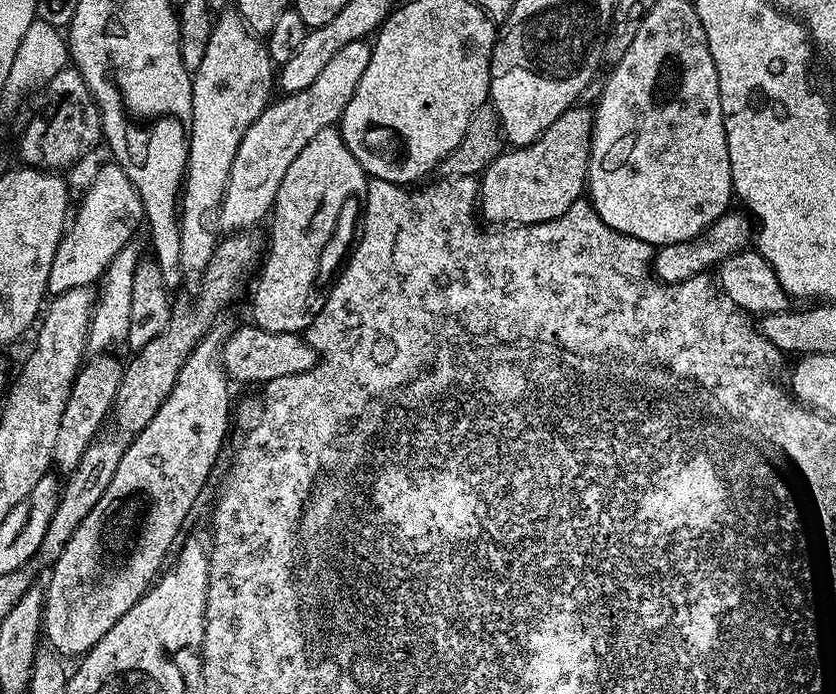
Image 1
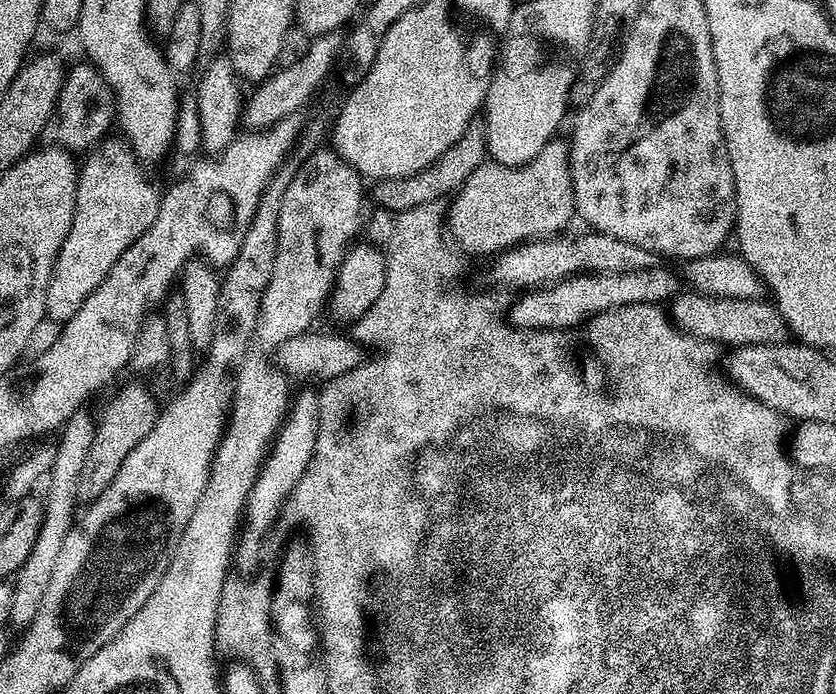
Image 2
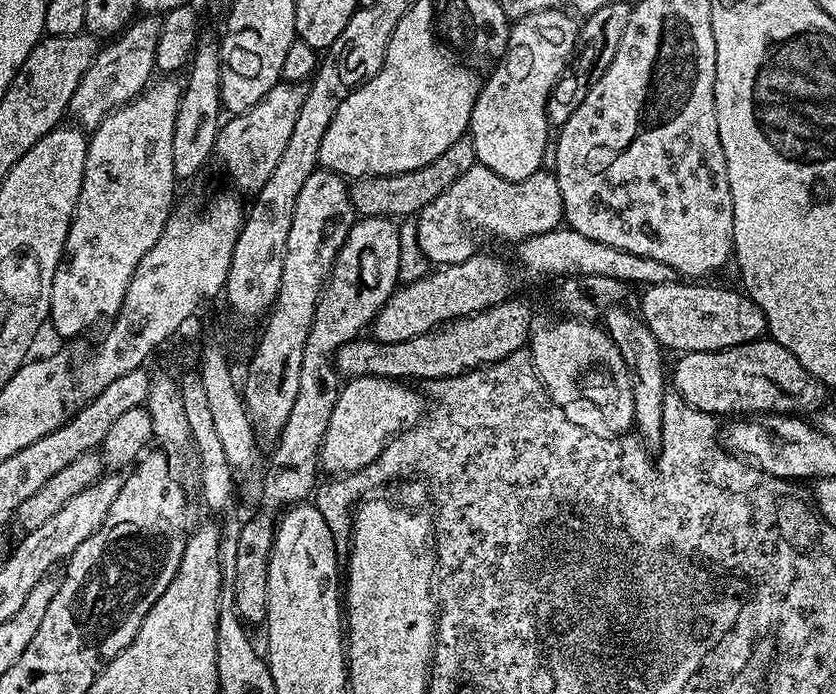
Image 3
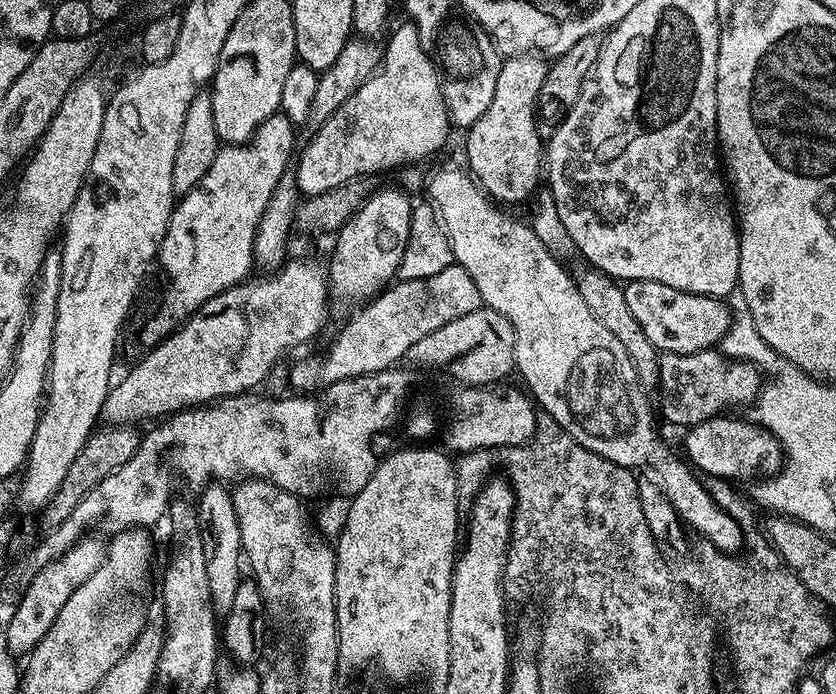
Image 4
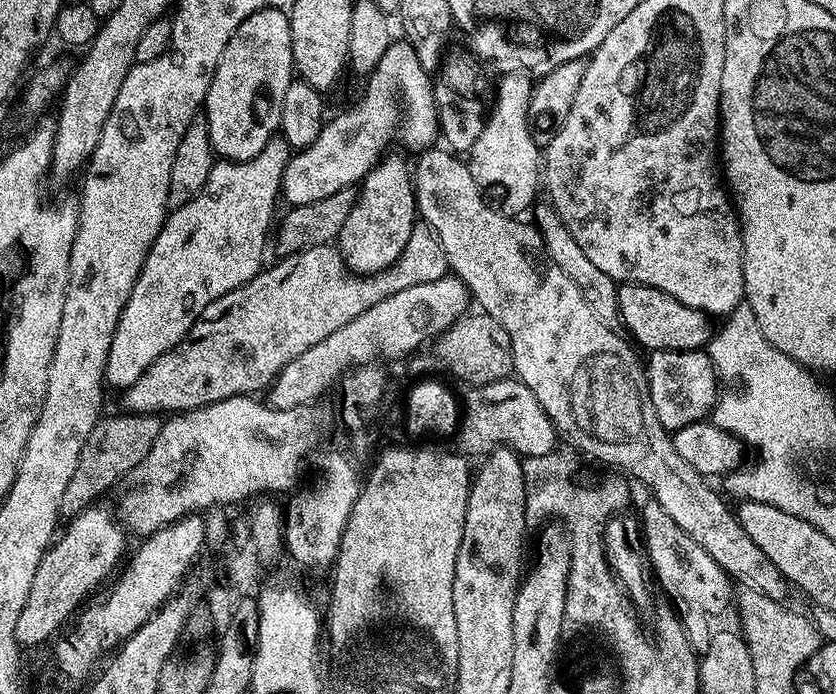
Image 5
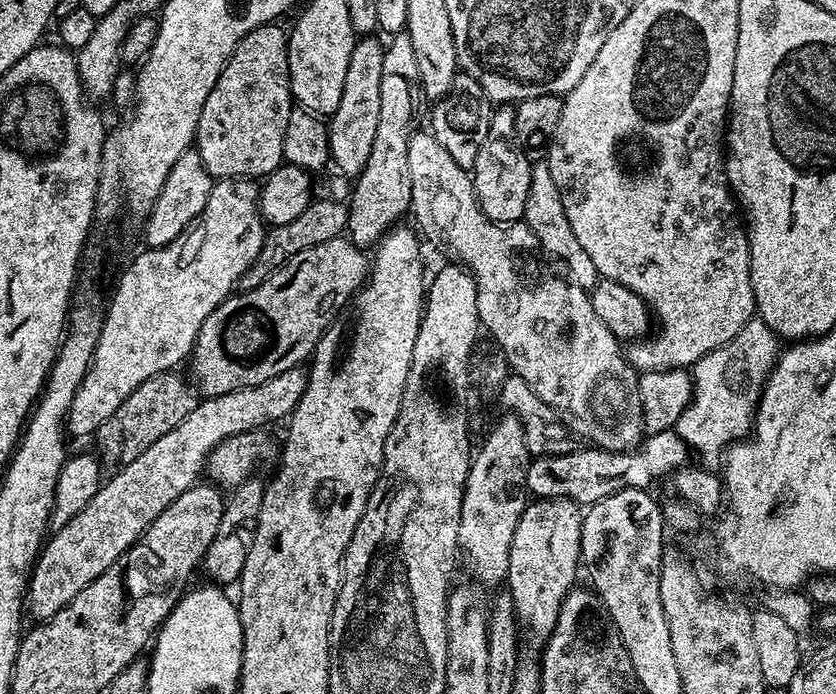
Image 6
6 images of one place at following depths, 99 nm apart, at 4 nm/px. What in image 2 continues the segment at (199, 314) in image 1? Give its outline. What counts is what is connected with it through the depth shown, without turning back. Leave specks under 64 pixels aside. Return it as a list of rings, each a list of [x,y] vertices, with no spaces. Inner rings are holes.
[[[128,384],[108,405],[104,413],[99,413],[96,421],[94,442],[90,442],[90,454],[86,454],[86,466],[82,466],[82,478],[78,478],[78,498],[81,502],[97,500],[114,482],[118,470],[122,470],[122,462],[130,455],[130,450],[154,430],[156,420],[160,416],[161,405],[156,404],[152,392],[144,384]]]

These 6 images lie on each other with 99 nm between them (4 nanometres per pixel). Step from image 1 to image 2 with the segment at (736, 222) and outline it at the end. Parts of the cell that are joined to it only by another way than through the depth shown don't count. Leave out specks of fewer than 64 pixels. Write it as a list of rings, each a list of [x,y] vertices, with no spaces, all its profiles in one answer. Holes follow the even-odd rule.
[[[657,266],[655,268],[646,268],[630,270],[624,273],[599,273],[599,274],[581,274],[572,275],[567,279],[557,280],[551,286],[533,287],[525,291],[524,296],[517,302],[513,308],[510,308],[510,323],[514,328],[538,328],[541,330],[569,330],[576,328],[592,319],[593,316],[609,312],[611,308],[621,308],[622,306],[632,306],[634,304],[659,304],[671,301],[673,297],[681,291],[682,280],[679,275],[676,276],[668,268]]]

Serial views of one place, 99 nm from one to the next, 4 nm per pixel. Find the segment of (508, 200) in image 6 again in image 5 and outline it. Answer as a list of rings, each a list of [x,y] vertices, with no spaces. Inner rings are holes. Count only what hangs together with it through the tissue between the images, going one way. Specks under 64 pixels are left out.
[[[508,74],[501,80],[500,85],[495,85],[484,129],[478,142],[474,142],[467,166],[476,185],[493,201],[500,200],[499,207],[516,218],[537,203],[536,191],[542,188],[542,148],[532,140],[528,128],[533,81],[524,74]]]

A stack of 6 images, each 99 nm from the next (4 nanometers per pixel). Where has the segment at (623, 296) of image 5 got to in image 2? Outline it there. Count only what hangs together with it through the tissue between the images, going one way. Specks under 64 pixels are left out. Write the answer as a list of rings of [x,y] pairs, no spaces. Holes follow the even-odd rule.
[[[684,290],[671,301],[670,319],[682,332],[689,332],[699,340],[710,340],[717,346],[732,344],[733,349],[755,344],[783,344],[790,336],[788,324],[780,311],[775,304],[764,298],[735,300],[702,296],[698,292]]]

